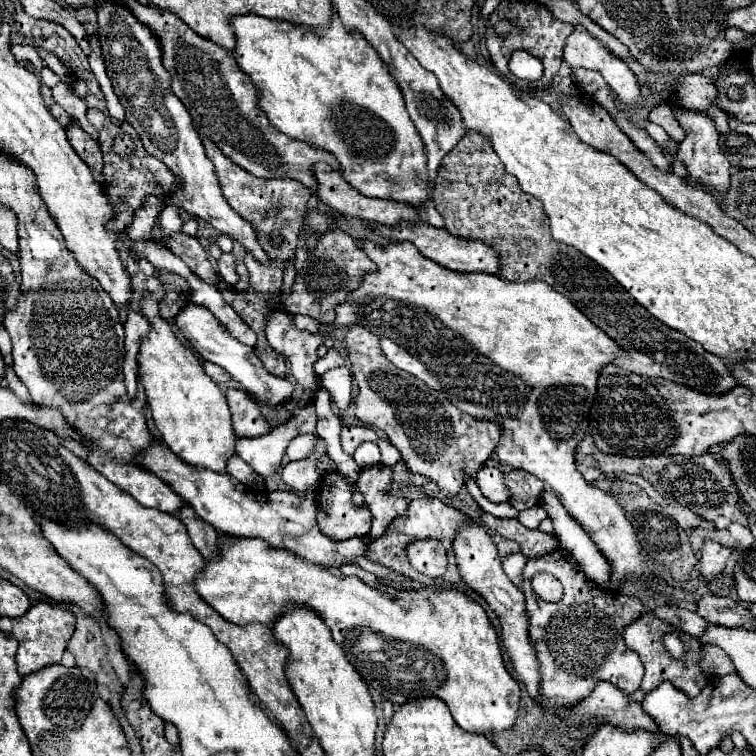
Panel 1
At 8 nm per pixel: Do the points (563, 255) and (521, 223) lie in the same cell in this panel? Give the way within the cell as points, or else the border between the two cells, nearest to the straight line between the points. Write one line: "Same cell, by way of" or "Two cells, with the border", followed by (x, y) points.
Same cell, by way of (523, 221)

